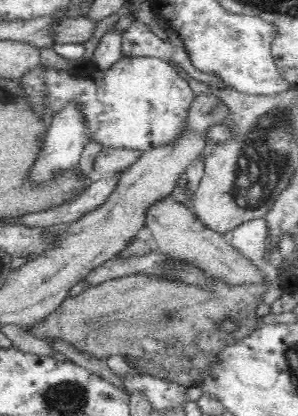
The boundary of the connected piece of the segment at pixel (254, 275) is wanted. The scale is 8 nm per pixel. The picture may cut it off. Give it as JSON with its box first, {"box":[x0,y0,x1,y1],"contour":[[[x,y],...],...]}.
{"box":[145,195,264,285],"contour":[[[172,195],[154,201],[146,211],[145,226],[153,234],[153,240],[157,244],[156,250],[160,254],[180,257],[196,263],[198,268],[230,285],[244,283],[261,283],[264,273],[258,270],[253,263],[238,252],[227,241],[226,236],[206,228],[191,213],[186,204],[176,200]]]}

